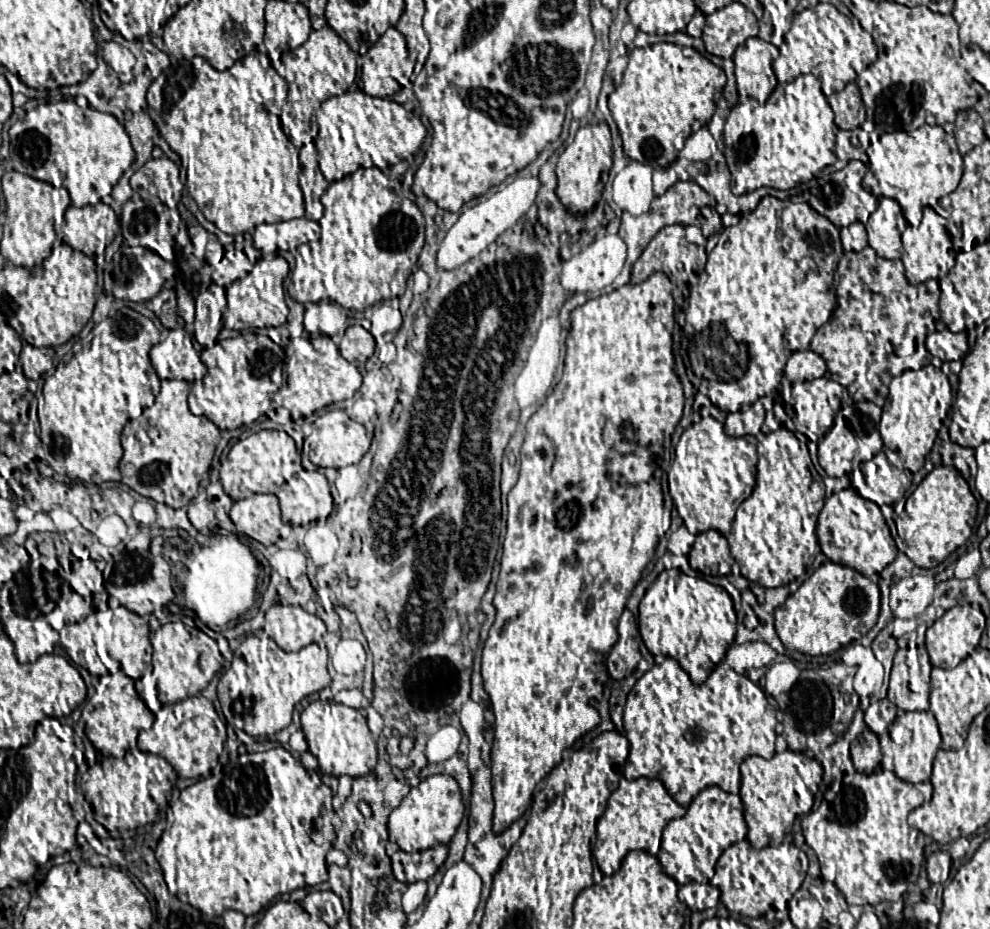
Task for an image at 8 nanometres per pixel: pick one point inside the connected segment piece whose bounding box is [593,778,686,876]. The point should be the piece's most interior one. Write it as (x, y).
(637, 811)

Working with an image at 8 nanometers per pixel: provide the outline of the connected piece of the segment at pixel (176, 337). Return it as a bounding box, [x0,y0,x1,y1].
[150,328,207,382]

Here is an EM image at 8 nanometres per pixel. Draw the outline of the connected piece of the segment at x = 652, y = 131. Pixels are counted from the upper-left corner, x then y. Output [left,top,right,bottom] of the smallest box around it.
[608,42,726,168]

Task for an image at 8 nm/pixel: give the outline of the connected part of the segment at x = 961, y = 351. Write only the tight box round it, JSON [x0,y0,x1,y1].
[926,325,971,362]

